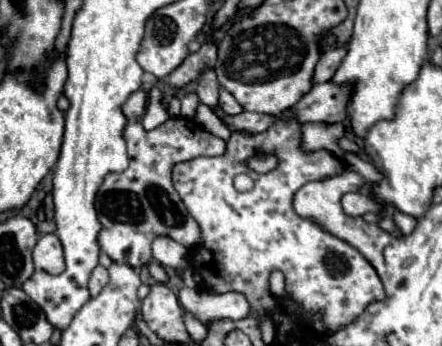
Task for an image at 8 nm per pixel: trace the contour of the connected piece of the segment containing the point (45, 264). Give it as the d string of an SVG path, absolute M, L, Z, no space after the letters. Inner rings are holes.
M45 234L39 238L37 246L33 248L33 262L35 270L43 270L49 274L61 274L65 270L63 248L55 234Z

